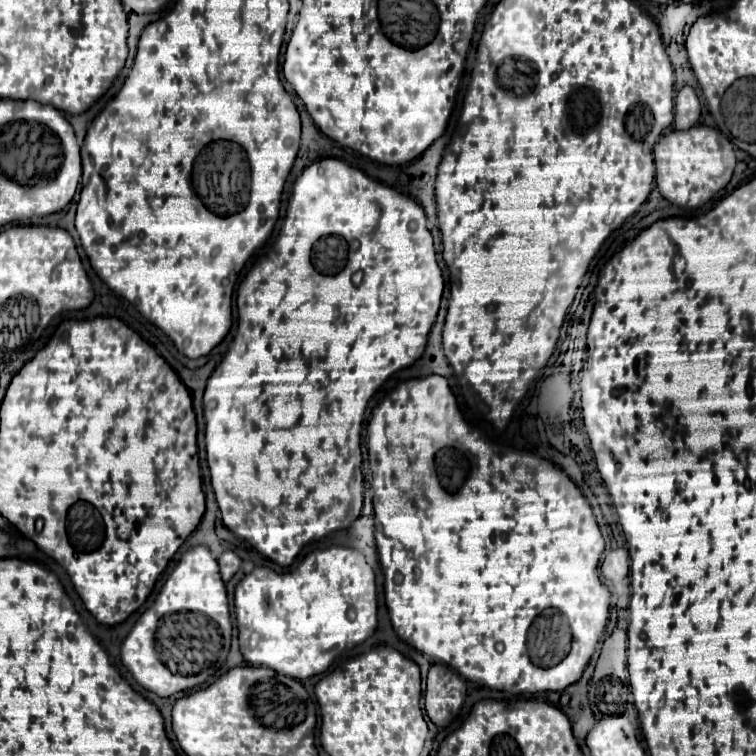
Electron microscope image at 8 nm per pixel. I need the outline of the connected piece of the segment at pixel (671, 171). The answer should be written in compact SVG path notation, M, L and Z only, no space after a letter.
M694 125L686 131L672 131L664 135L654 147L654 163L656 163L656 187L670 203L680 207L700 207L708 199L712 199L722 187L732 179L730 169L734 171L736 157L732 147L732 165L730 165L730 141L720 131Z

